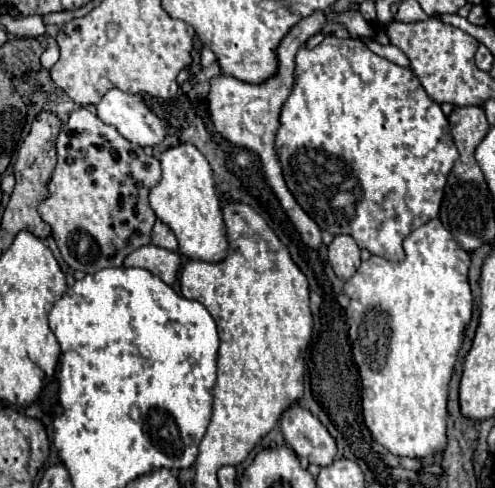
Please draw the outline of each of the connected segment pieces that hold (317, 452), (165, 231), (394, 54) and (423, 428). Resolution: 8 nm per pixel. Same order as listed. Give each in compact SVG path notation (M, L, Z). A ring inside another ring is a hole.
M298 403L282 413L280 429L286 443L296 451L298 457L306 457L310 463L320 467L326 467L334 461L336 441L326 427Z
M156 221L156 223L154 223L152 243L158 245L158 247L164 247L164 249L168 249L168 251L178 251L178 241L176 241L174 233L172 233L170 227L164 225L162 221Z
M364 38L362 41L365 45L368 45L370 51L374 51L376 55L382 55L384 59L390 59L392 63L410 69L410 61L408 61L408 57L406 57L398 47L394 47L394 45L380 45L380 43L376 43L374 39Z
M432 219L430 223L414 229L404 239L404 251L406 257L400 263L382 259L382 257L370 257L368 261L362 261L356 275L344 283L344 293L350 297L350 305L346 307L346 321L350 327L350 341L352 341L352 355L360 371L362 379L362 411L366 413L366 427L370 429L376 443L384 445L392 455L396 457L430 457L446 447L446 399L448 399L448 383L454 371L454 363L458 357L458 351L462 347L464 329L470 323L472 317L472 293L468 283L468 267L470 267L470 255L454 241L448 229L444 229L440 219Z

